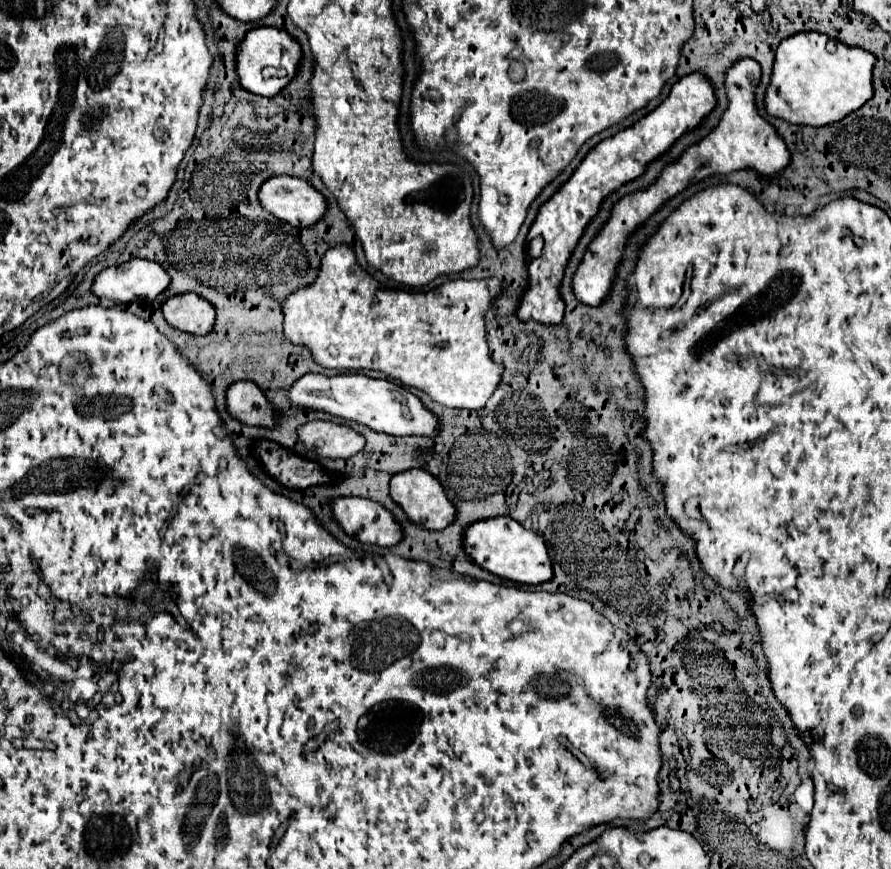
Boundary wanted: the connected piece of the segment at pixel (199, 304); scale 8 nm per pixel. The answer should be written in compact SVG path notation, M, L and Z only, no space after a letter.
M195 293L169 297L161 305L161 311L171 327L193 335L207 335L215 321L213 305Z

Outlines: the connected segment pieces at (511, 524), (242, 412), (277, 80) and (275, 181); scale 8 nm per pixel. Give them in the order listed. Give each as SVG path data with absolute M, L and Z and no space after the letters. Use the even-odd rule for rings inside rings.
M493 517L467 525L463 529L463 555L477 567L509 581L539 585L553 577L551 561L547 555L545 541L539 533L527 531L511 517Z
M237 381L231 387L227 387L225 401L229 415L245 425L275 425L271 405L265 401L261 389L251 381Z
M255 27L251 31L247 31L247 35L237 43L237 63L235 63L235 75L241 83L243 89L263 95L263 97L273 97L277 95L295 75L295 69L299 65L301 59L301 47L299 43L283 29L275 29L275 27ZM263 67L275 67L275 69L285 69L287 75L285 77L271 77L265 79L261 75Z
M289 175L267 179L259 189L261 207L293 227L317 223L325 213L325 199L307 181Z

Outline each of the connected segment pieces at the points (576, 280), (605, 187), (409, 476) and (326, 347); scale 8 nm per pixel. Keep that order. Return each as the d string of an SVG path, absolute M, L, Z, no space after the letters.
M737 59L737 63L733 63L725 71L725 91L727 91L729 105L723 117L719 119L717 127L711 129L709 135L703 137L699 143L687 147L677 161L667 163L659 179L655 179L647 189L625 195L611 207L609 219L591 241L591 247L587 247L587 255L583 255L583 263L579 263L573 277L573 293L581 303L599 305L607 297L611 281L615 277L615 267L621 259L621 249L629 233L639 223L643 223L653 211L657 211L667 199L683 191L689 183L701 181L711 175L727 175L731 171L745 169L745 167L753 167L757 173L771 177L787 165L789 151L783 139L755 109L753 81L751 81L755 77L761 77L759 63L755 59Z
M701 73L685 75L673 85L669 97L657 109L639 119L635 125L617 131L613 137L603 139L585 155L585 159L569 177L569 181L563 183L559 191L541 205L529 229L527 241L533 237L543 237L545 247L541 251L541 257L533 257L531 261L527 261L529 283L515 311L521 321L537 321L543 325L561 323L565 303L561 301L559 295L559 283L563 279L567 259L573 247L577 245L585 225L597 213L605 195L615 191L619 185L639 177L649 161L665 153L685 131L697 127L713 107L715 107L715 95L711 83Z
M409 469L409 471L395 473L389 481L389 495L405 511L411 523L419 527L439 531L445 529L455 519L455 507L451 507L451 501L445 497L441 483L423 469Z
M337 245L325 251L323 263L315 283L293 291L283 301L283 329L285 337L301 347L307 347L313 361L327 369L375 369L387 377L425 391L433 401L447 407L483 409L491 393L495 391L503 367L491 363L489 347L485 341L485 311L499 295L497 279L465 281L455 279L443 283L439 289L409 293L399 289L379 289L355 259L349 245Z

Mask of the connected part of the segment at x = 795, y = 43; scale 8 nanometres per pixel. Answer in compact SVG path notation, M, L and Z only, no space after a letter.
M803 31L779 43L771 83L765 91L765 109L769 115L797 125L821 127L843 119L873 97L871 69L875 55L839 41L831 41L829 51L827 43L829 37L815 31Z

